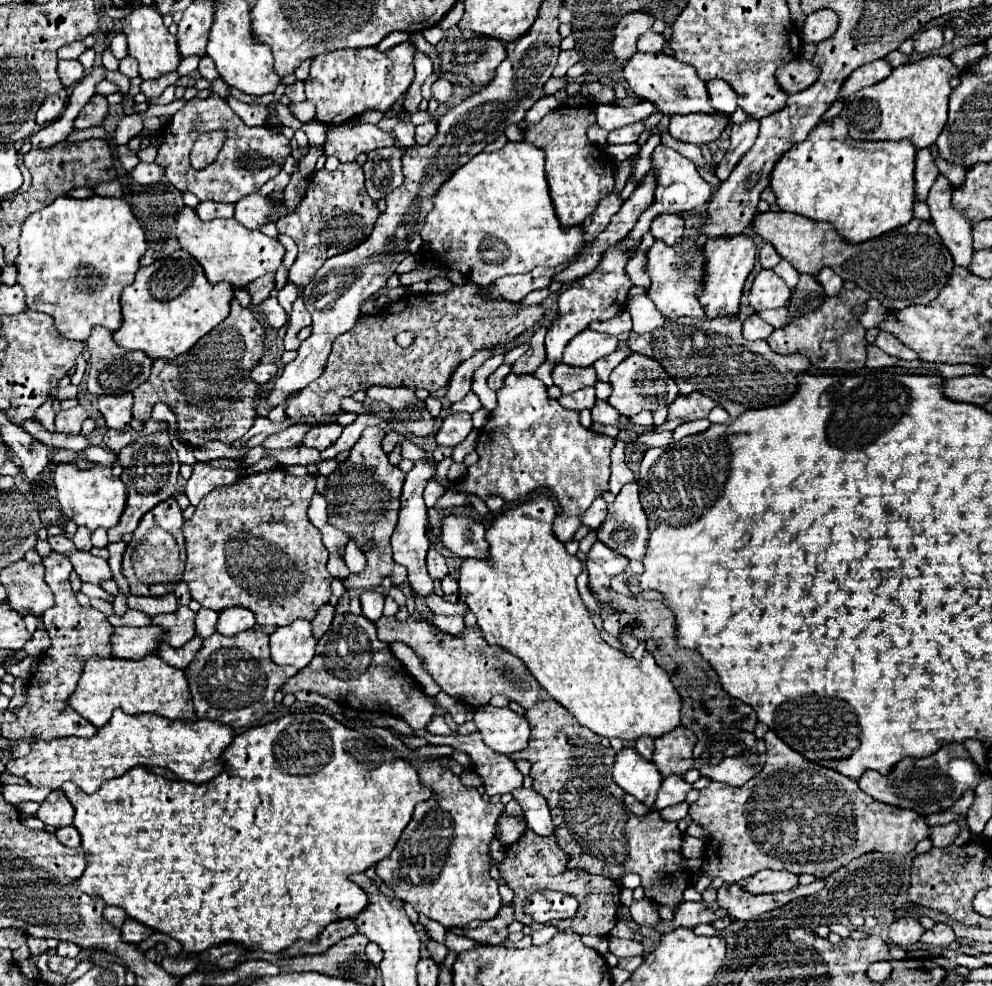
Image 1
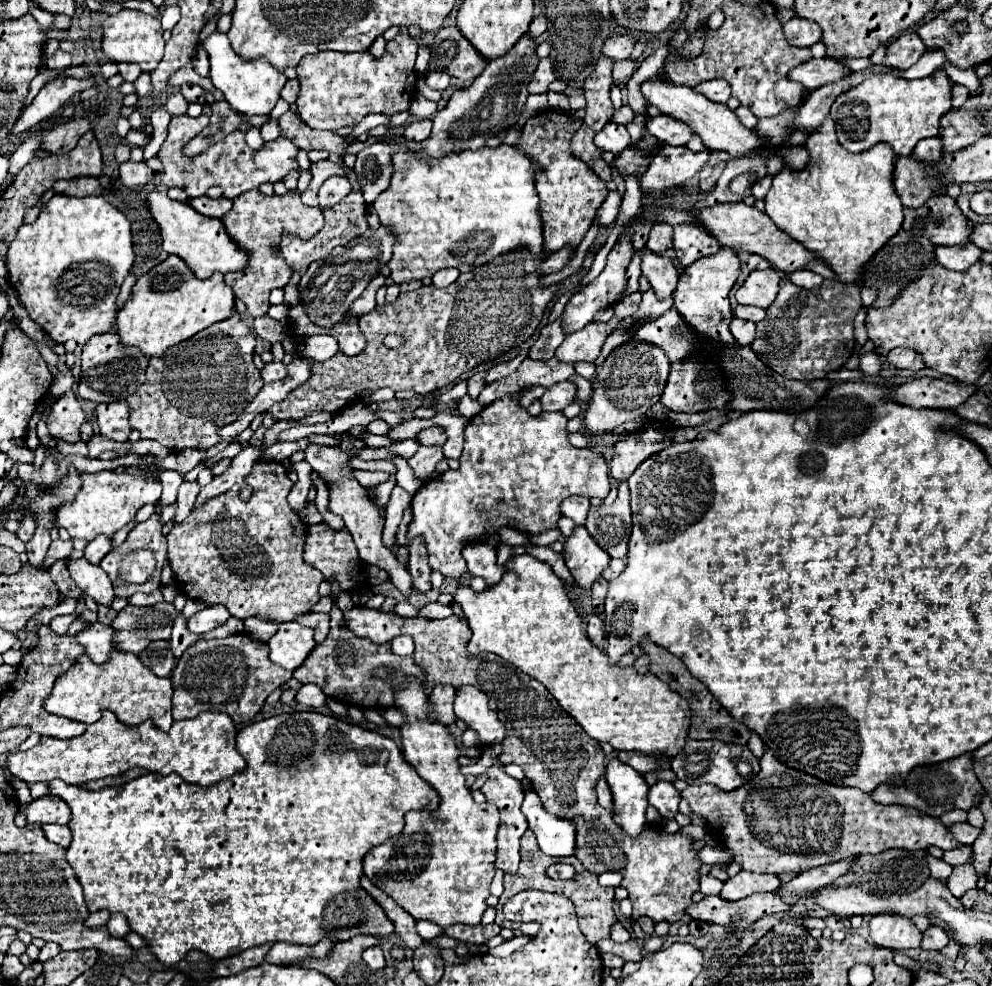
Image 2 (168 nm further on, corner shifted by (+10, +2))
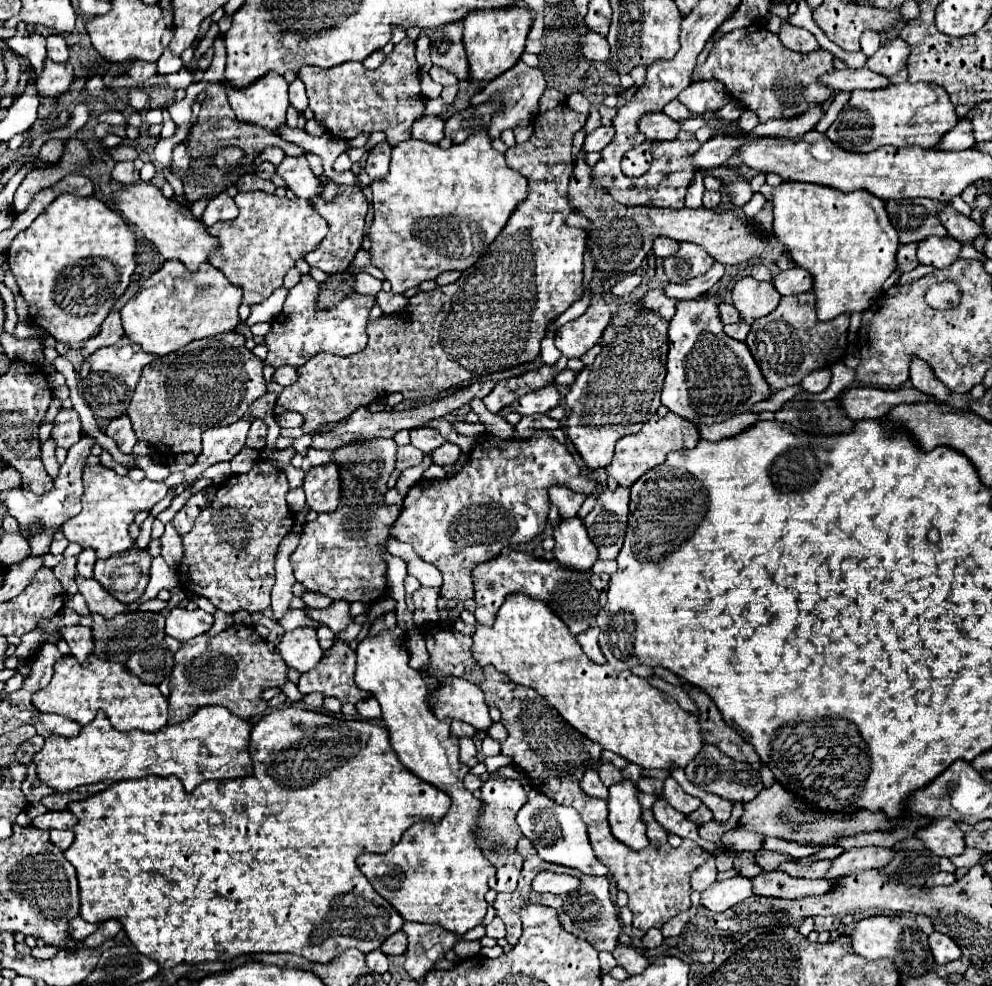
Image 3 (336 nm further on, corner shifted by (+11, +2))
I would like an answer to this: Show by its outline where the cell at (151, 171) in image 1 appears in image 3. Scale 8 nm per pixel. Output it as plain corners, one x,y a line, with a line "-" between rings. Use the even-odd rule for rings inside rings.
117,162
113,168
113,178
121,184
121,186
131,186
141,182
139,180
139,172
135,170
133,162

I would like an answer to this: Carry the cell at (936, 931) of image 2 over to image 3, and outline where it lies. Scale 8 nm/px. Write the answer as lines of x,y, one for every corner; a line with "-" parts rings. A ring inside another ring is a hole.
933,932
933,934
929,936
929,946
931,946
931,952
933,952
937,964
949,964
949,962
953,962
953,960
963,958
961,948
959,948
949,936
945,936
945,934

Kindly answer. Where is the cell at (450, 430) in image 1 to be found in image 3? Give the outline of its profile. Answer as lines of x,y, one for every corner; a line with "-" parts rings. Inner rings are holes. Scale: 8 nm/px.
415,428
415,430
411,430
411,444
415,448
419,448
421,452
433,452
443,442
445,442
445,438
441,434
437,434
435,430
431,430
431,428

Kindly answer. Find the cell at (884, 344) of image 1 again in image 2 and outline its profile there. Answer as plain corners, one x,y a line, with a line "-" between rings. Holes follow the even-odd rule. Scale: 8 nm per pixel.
892,348
886,358
888,358
890,364
896,366
896,368
910,368
910,370
920,370
920,368
924,368
922,358
920,358
914,350
910,350
910,348

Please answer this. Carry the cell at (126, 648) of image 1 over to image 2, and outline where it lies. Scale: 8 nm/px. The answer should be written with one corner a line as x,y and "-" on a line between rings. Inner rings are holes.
90,624
84,632
78,632
78,642
86,648
86,654
96,662
102,664
110,658
110,652
116,650
114,646
114,628
106,624

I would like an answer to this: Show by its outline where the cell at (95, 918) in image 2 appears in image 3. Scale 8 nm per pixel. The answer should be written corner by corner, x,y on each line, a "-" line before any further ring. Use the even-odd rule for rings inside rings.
77,916
77,918
73,918
73,920
69,922
69,936
73,936
73,940
81,942
81,940
85,940
89,934
93,934
93,932
97,930
97,926
99,926
99,924
89,924
89,922
85,922
81,916

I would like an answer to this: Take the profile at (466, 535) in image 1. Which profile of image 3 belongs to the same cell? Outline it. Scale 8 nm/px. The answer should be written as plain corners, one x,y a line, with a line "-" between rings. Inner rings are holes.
505,548
497,558
475,566
473,586
475,586
475,602
477,602
475,618
479,624
485,624
485,626
493,624
497,616
497,608
501,608
501,604
505,602
505,596
509,594
525,594
525,596
543,600
567,624
573,636
595,626
597,614
601,610
599,592
591,586
591,582
587,580
587,574
565,568
555,560
551,562
539,560
531,554
525,554
513,548

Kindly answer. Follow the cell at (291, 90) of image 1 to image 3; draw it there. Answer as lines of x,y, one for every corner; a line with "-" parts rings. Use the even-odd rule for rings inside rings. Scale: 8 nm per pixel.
299,78
289,84
289,100
291,100
291,106
293,106
297,112
303,112
303,110
307,108
305,84
303,84

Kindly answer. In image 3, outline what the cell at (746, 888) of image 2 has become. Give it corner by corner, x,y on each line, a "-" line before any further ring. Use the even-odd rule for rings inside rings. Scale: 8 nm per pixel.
735,876
731,880
713,882
707,890
701,892
701,906
711,912
725,912
735,904
753,896
751,880
745,876

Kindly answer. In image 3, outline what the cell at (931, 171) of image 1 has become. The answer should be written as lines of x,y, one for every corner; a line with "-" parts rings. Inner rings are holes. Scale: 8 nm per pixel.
961,120
953,130
945,134
939,148
941,150
967,150
967,148
973,148
973,144
975,144
973,126
969,124
969,120

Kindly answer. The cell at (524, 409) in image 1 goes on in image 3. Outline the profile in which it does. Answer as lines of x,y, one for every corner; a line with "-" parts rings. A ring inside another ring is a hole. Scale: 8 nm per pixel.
547,430
535,432
529,440
501,440
491,434
481,434
469,456
467,466
457,476
445,478
441,482
419,480
407,492
401,514
391,528
391,536
395,540
409,542
425,562
439,568
439,572
443,574
443,598
453,602
465,602
473,598
471,572
477,564
499,556
505,546
531,542
537,534
543,532
549,514
547,488
557,482
585,494
593,494
599,488
595,480
589,480
581,474
581,468
575,464
567,448
555,438
551,438

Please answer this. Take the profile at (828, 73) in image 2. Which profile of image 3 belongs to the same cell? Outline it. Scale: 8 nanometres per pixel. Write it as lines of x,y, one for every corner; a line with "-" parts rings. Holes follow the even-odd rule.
845,68
845,70
833,70
821,76
821,82
835,90
879,90
889,86
889,78
871,72
869,68

